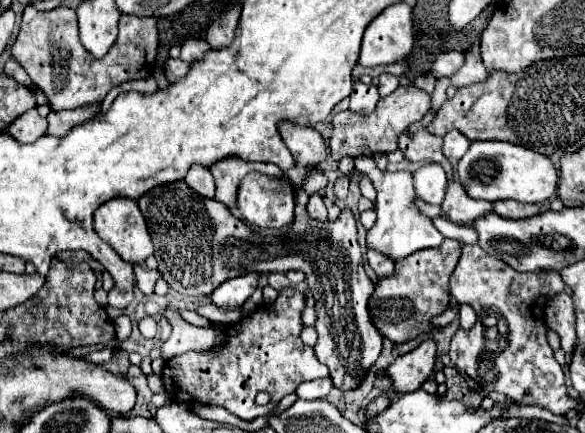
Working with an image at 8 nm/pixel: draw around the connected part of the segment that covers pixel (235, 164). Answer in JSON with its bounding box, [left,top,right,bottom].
[212,157,284,209]

